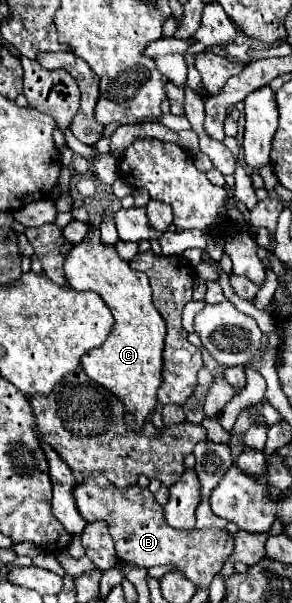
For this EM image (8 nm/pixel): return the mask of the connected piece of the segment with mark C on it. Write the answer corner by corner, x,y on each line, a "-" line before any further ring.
91,227
89,235
83,243
75,245
69,251
69,255
65,259
65,277
67,277
67,283
75,291
93,291
93,293
101,295
115,317
115,325
113,325
109,337
105,339
105,343
97,349
87,351
81,359
81,367
95,383
99,383
101,387
107,387
107,391
111,391
117,399
121,399
121,403
125,405
127,427
141,433
141,429
145,427
145,423
149,421
149,417
153,415
153,411
159,405
157,391
163,385
163,347
165,347
165,321
159,315
159,311
153,307
149,279
145,273
133,271
129,267
129,263
117,255
113,245
103,245
99,239
99,229
95,229
95,227

